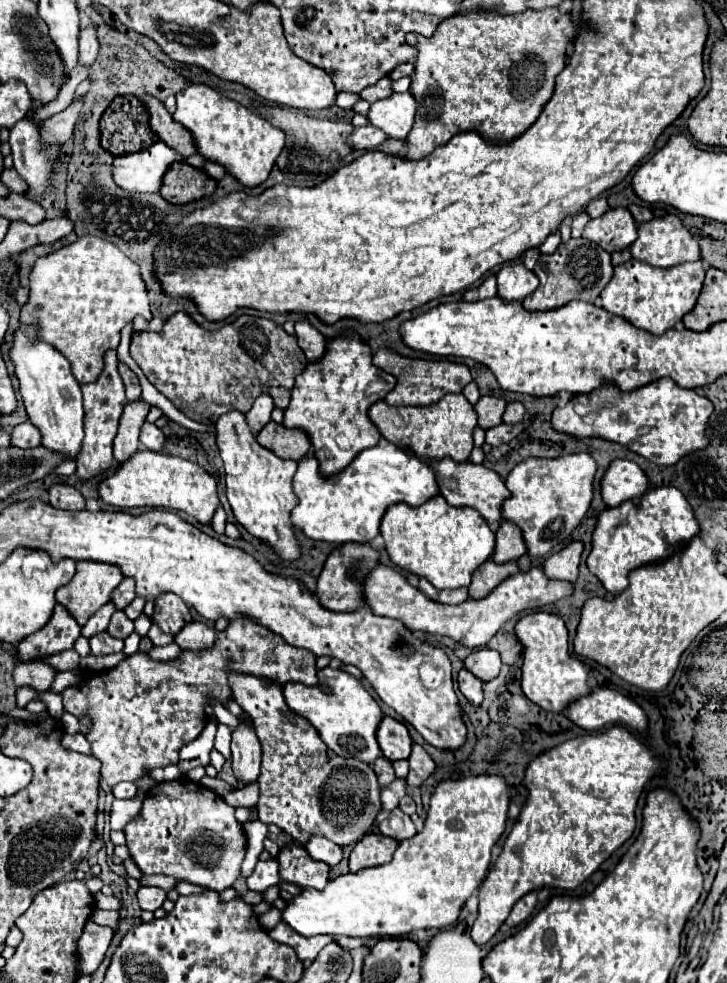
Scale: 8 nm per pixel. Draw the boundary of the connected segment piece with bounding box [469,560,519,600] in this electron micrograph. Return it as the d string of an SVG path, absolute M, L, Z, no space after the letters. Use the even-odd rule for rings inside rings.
M491 560L483 562L475 572L473 572L473 580L469 584L469 596L473 600L485 598L491 590L495 590L503 580L507 580L509 576L517 574L519 568L515 562L507 562L507 564L495 564Z

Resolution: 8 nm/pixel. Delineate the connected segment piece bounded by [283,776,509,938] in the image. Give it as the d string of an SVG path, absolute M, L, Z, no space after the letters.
M469 776L469 778L461 778L461 780L445 780L441 782L433 796L431 796L431 804L429 804L429 812L427 812L427 820L425 820L425 828L409 838L399 842L399 848L395 850L395 856L389 864L383 866L373 866L373 868L365 868L359 872L349 872L349 874L341 874L335 880L329 880L329 884L323 890L315 890L315 888L305 888L301 896L293 898L287 908L283 910L283 922L287 922L295 932L299 932L301 936L315 936L315 934L331 934L331 936L359 936L359 938L369 938L369 936L403 936L421 928L445 928L449 924L453 924L465 904L465 900L479 888L479 884L483 882L487 870L489 870L489 856L491 856L491 848L495 846L495 842L499 840L499 836L505 830L505 820L507 820L507 808L509 808L509 792L507 792L507 784L501 776Z

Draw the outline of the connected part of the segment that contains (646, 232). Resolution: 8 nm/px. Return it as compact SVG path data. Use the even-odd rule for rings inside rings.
M673 214L661 216L661 218L653 218L649 222L643 222L637 226L637 234L639 238L629 246L629 252L633 254L633 258L647 262L651 266L659 266L659 268L671 268L675 264L681 262L693 262L701 258L701 250L699 244L695 242L695 238L689 234L687 228L683 228L681 220Z

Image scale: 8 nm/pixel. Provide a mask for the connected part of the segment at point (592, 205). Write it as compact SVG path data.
M595 198L595 200L591 200L591 202L589 202L589 206L585 208L585 212L587 212L591 218L597 218L597 216L605 214L605 212L607 212L607 208L609 208L607 198Z

